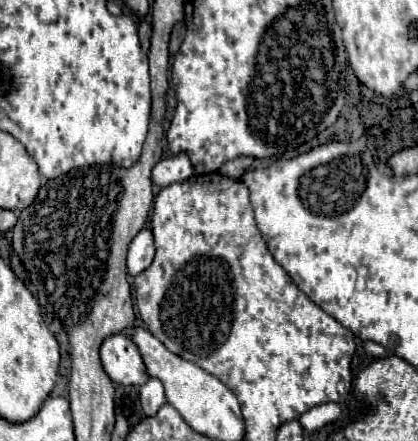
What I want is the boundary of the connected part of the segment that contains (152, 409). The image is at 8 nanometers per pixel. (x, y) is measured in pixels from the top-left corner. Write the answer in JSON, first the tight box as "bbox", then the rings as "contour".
{"bbox":[139,378,167,416],"contour":[[[149,378],[141,386],[139,396],[141,396],[141,406],[143,406],[145,416],[155,416],[159,412],[159,408],[167,402],[165,392],[163,392],[163,384],[157,378]]]}

